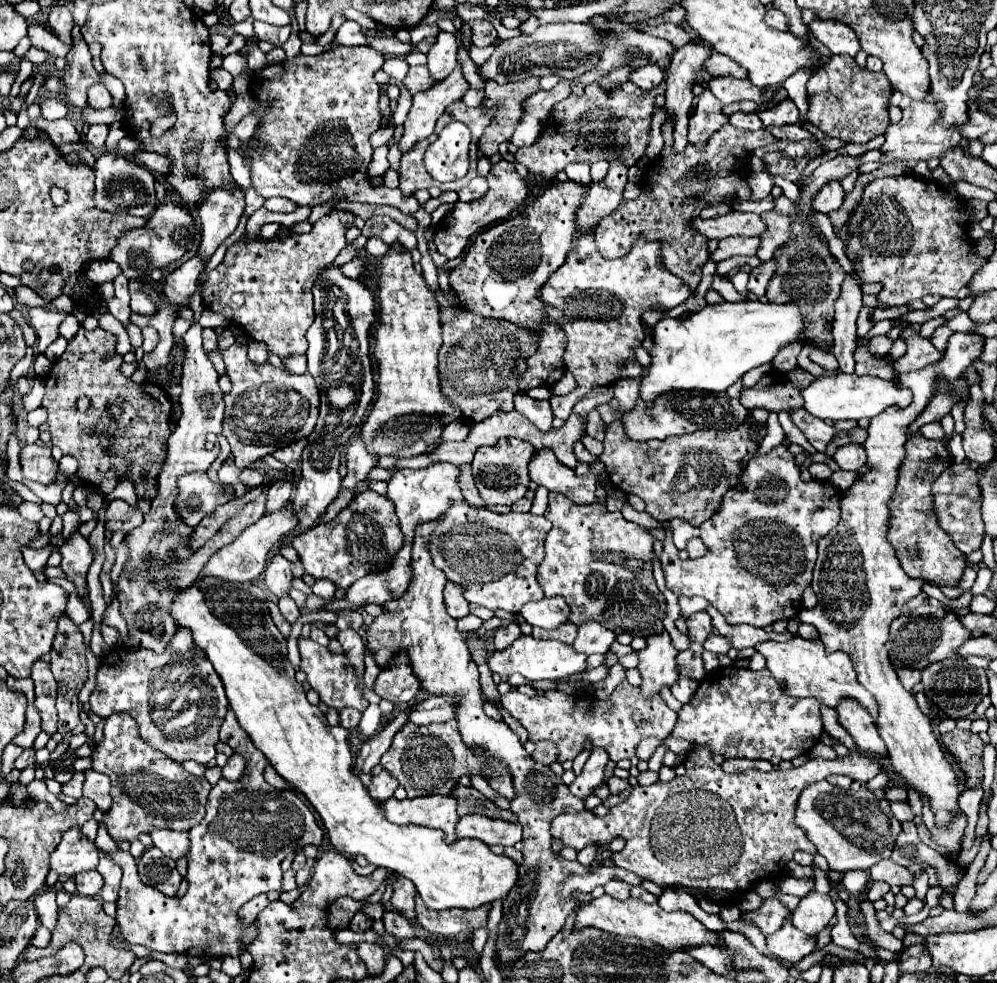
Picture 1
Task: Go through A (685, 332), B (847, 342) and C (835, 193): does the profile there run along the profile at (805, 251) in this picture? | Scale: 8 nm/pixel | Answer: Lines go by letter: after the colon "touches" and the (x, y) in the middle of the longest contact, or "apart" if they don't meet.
A: touches (798, 310)
B: touches (833, 338)
C: touches (819, 190)

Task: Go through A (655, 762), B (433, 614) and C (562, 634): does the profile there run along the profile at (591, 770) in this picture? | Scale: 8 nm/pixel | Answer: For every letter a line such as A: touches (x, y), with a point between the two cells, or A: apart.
A: apart
B: touches (575, 794)
C: apart

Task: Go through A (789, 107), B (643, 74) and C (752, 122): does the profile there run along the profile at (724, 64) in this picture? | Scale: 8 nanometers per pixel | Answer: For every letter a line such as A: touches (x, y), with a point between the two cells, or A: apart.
A: apart
B: apart
C: apart

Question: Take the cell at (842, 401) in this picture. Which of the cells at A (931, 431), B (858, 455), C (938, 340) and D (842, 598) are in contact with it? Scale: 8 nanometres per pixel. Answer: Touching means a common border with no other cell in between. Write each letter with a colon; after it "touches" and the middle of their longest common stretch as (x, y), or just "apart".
A: apart
B: apart
C: apart
D: touches (897, 405)

